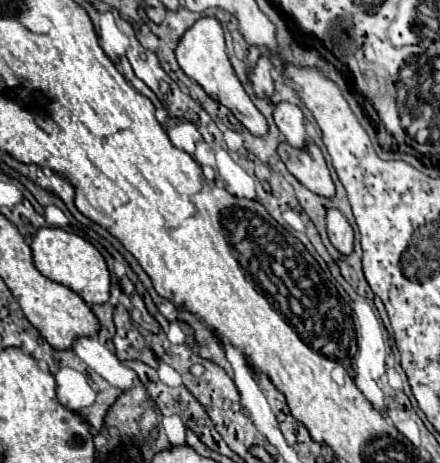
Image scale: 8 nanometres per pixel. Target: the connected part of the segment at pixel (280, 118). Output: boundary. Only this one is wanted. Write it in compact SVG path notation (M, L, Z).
M281 101L273 109L273 119L279 127L279 131L285 135L287 143L293 147L305 147L311 139L305 135L303 127L303 113L297 105L291 105L287 101Z

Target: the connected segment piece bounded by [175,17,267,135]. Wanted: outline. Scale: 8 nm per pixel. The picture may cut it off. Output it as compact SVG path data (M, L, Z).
M201 17L201 19L197 19L183 33L183 37L179 39L179 45L175 49L175 57L177 57L177 63L179 63L181 71L187 77L191 77L193 81L197 81L207 95L211 95L215 101L225 105L253 135L265 135L267 133L265 117L257 111L257 107L253 105L253 101L245 93L241 81L237 79L235 71L231 67L231 61L229 61L229 57L225 53L223 27L219 25L219 21L215 17Z

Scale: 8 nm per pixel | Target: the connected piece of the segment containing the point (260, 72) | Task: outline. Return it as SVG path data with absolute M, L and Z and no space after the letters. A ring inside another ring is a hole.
M261 57L257 61L257 65L251 69L251 83L253 83L253 89L257 93L257 97L269 97L273 93L273 65L267 57Z

